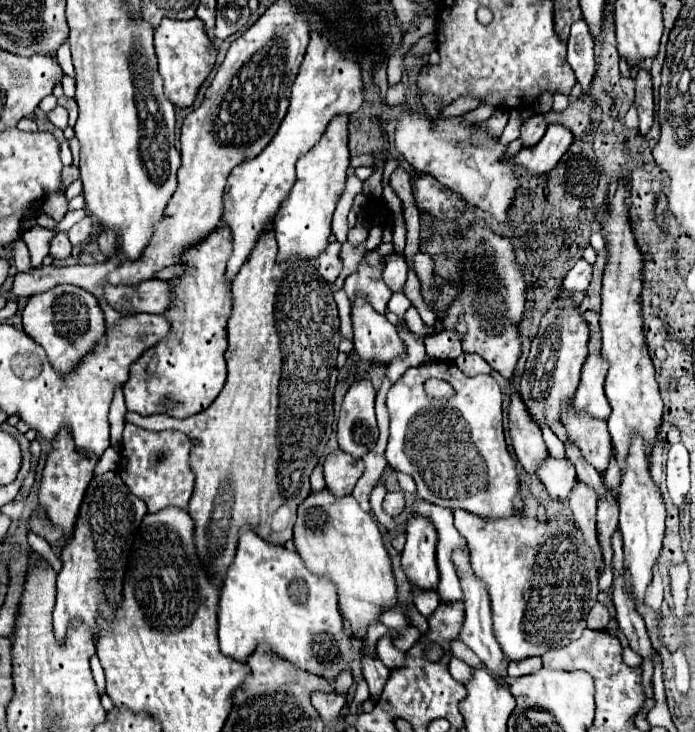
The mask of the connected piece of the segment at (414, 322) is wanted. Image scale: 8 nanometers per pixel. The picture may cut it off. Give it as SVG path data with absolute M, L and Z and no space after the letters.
M410 306L408 312L406 312L406 324L408 324L410 332L416 332L418 336L430 334L430 328L424 326L424 322L422 322L422 318L420 318L420 314L418 314L418 310L414 306Z

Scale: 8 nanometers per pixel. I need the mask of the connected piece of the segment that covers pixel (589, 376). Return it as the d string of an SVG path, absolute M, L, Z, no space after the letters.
M600 352L594 356L588 356L582 368L582 380L580 380L578 392L572 400L572 406L578 412L586 412L592 418L608 420L610 404L604 396L604 384L602 384L604 378L606 378L606 362L602 360Z

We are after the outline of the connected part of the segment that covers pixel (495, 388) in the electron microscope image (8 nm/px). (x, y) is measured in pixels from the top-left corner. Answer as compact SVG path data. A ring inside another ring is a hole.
M450 360L432 362L426 368L408 368L402 378L388 390L386 408L390 414L390 438L386 446L386 460L396 472L410 474L418 486L416 496L442 504L446 508L460 508L484 520L510 518L516 514L514 498L520 490L514 460L506 450L502 430L502 390L490 374L474 378L464 376ZM440 378L454 386L456 396L452 400L428 400L424 394L424 380Z

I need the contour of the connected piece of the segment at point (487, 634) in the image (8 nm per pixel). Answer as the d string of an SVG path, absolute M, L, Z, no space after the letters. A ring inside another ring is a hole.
M456 552L454 560L462 572L462 592L464 592L464 606L466 606L466 616L464 616L464 626L460 630L460 640L474 650L474 654L492 670L498 672L498 676L502 676L504 680L508 678L506 668L504 668L504 656L502 650L498 648L498 642L494 640L492 634L492 620L490 620L490 598L486 588L482 588L482 582L474 576L472 568L470 568L470 558L466 552Z

